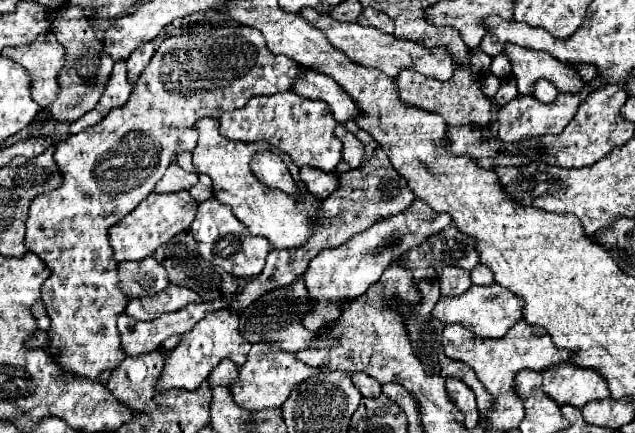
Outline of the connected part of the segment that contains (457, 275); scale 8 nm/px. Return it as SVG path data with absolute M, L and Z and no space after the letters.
M445 268L445 272L439 276L439 286L441 296L461 296L471 286L469 272L461 268Z

